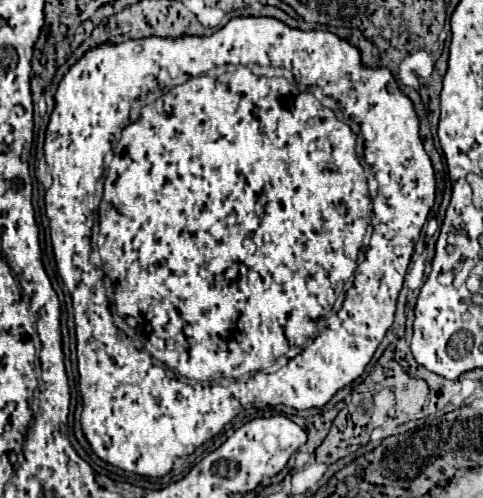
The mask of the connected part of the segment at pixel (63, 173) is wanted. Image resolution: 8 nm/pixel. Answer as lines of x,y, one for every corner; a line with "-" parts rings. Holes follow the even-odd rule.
237,16
237,18
231,18
231,20
229,20
229,22
227,22
227,24
225,24
225,26
223,26
223,28
221,28
221,30
217,30
217,32
213,32
213,34
211,34
211,36
179,36
179,38
159,38
159,36
149,36
149,38
141,38
141,40
129,40
129,42
123,42
123,44
101,44
101,48
89,48
89,50
87,50
87,52
85,52
85,54
83,54
83,56
81,56
81,60
77,60
77,62
75,62
75,64
73,64
73,66
71,66
71,68
69,68
69,70
67,70
67,72
65,72
65,76
63,76
63,78
61,78
61,82
59,82
59,88
57,88
57,94
55,94
55,108
53,108
53,112
51,112
51,120
49,120
49,126
47,126
47,138
45,138
45,142
44,142
44,156
45,156
45,160
47,160
47,166
49,166
49,170
51,170
51,176
53,176
53,184
51,184
51,187
50,187
50,188
49,188
49,190
47,190
47,192
46,192
46,194
45,194
45,208
46,208
46,215
47,215
47,218
49,218
49,228
50,228
50,236
51,236
51,241
52,241
52,246
53,246
53,252
54,252
54,256
55,256
55,260
56,260
56,264
57,264
57,268
58,268
58,270
59,270
59,274
60,274
60,277
61,277
61,279
62,279
62,278
63,278
63,282
62,282
62,284
63,284
63,292
64,292
64,293
65,293
65,294
67,294
67,293
69,293
69,295
70,295
70,296
71,296
71,298
72,298
72,301
70,301
70,300
68,300
68,299
67,299
67,300
66,300
66,299
65,299
65,305
66,305
66,310
67,310
67,312
68,312
68,313
69,313
69,314
73,314
73,316
74,316
74,322
75,322
75,332
76,332
76,339
77,339
77,361
78,361
78,372
79,372
79,382
78,382
78,385
79,385
79,392
81,392
81,398
83,398
83,414
81,414
81,428
83,428
83,434
85,434
85,438
87,438
87,440
89,440
89,444
91,444
91,448
93,448
93,452
95,452
95,454
97,454
97,456
99,456
99,458
101,458
101,460
105,460
105,462
107,462
107,464
111,464
111,466
117,466
117,468
121,468
121,470
127,470
127,472
135,472
135,474
141,474
141,476
149,476
149,478
161,478
161,476
165,476
165,474
169,474
169,472
171,472
171,466
173,466
173,460
175,460
175,458
179,458
179,456
189,456
189,454
193,454
193,450
195,450
195,448
197,448
197,446
201,446
201,444
205,444
205,442
207,442
207,440
211,440
211,438
213,438
213,436
217,436
217,434
219,434
219,432
221,432
221,430
223,430
223,426
225,426
225,424
227,424
227,422
231,422
231,420
233,420
233,418
235,418
235,416
237,416
237,414
239,414
239,412
243,412
243,410
247,410
247,408
253,408
253,406
255,406
255,408
263,408
263,406
277,406
277,404
283,404
283,406
289,406
289,408
295,408
295,410
307,410
307,408
323,408
323,406
325,406
325,404
327,404
327,402
329,402
329,400
331,400
331,398
333,398
333,396
335,396
335,392
339,392
339,390
341,390
341,388
343,388
343,386
347,386
347,384
351,384
351,382
353,382
353,380
357,380
357,378
359,378
359,376
361,376
361,374
363,374
363,372
365,372
365,366
367,366
367,364
369,364
369,360
371,360
371,358
373,358
373,354
375,354
375,350
377,350
377,346
379,346
379,344
381,344
381,341
382,341
382,340
383,340
383,338
384,338
384,336
385,336
385,334
386,334
386,332
387,332
387,330
388,330
388,329
389,329
389,328
390,328
390,327
391,327
391,326
392,326
392,324
393,324
393,322
394,322
394,318
395,318
395,312
396,312
396,310
397,310
397,296
399,296
399,290
401,290
401,288
403,288
403,278
405,278
405,272
407,272
407,266
409,266
409,262
411,262
411,254
413,254
413,248
415,248
415,244
417,244
417,240
419,240
419,234
421,234
421,228
423,228
423,224
425,224
425,222
427,222
427,216
429,216
429,212
431,212
431,206
433,206
433,204
435,204
435,174
433,174
433,166
431,166
431,160
429,160
429,156
427,156
427,152
425,152
425,150
423,150
423,142
421,142
421,136
419,136
419,118
417,118
417,112
415,112
415,108
413,108
413,102
411,102
411,100
409,100
409,96
405,96
405,94
403,94
403,92
401,92
401,88
399,88
399,84
397,84
397,80
395,80
395,76
393,76
393,74
391,74
391,70
387,70
387,68
365,68
365,66
363,66
363,62
361,62
361,52
359,52
359,48
355,48
355,46
353,46
353,44
349,44
349,42
347,42
347,40
343,40
343,38
339,38
339,36
337,36
337,34
333,34
333,32
327,32
327,30
299,30
299,28
291,28
291,26
287,26
287,24
285,24
285,22
281,22
281,20
277,20
277,18
271,18
271,16
-
225,64
231,64
231,66
235,66
235,70
231,70
231,72
229,72
229,70
227,70
227,72
221,72
221,74
215,74
215,72
217,72
217,70
219,70
219,68
221,68
221,66
225,66
-
245,64
259,64
259,66
267,66
267,64
273,64
273,66
281,66
281,68
289,68
289,70
293,70
293,74
295,74
295,78
297,78
297,80
299,80
299,82
301,82
301,84
305,84
305,86
321,86
321,88
323,88
323,92
325,92
325,94
331,94
331,96
335,96
335,98
337,98
337,100
339,100
339,104
341,104
341,106
343,106
343,110
345,110
345,114
347,114
347,116
349,116
349,118
351,118
351,120
353,120
353,122
355,122
355,124
359,124
359,128
361,128
361,132
363,132
363,138
365,138
365,162
367,162
367,164
369,164
369,166
371,166
371,172
373,172
373,174
375,174
375,176
377,176
377,180
379,180
379,194
377,194
377,198
373,198
373,202
371,202
371,196
369,196
369,186
367,186
367,176
365,176
365,172
363,172
363,164
361,164
361,156
359,156
359,154
357,154
357,134
355,134
355,132
353,132
353,130
351,130
351,126
349,126
349,124
345,124
345,122
343,122
343,120
339,120
339,118
337,118
337,114
335,114
335,112
333,112
333,110
329,110
329,108
325,108
325,106
323,106
323,104
321,104
321,102
319,102
319,100
317,100
317,98
315,98
315,96
313,96
313,94
307,94
307,92
303,92
303,94
301,94
301,92
297,92
297,88
295,88
295,86
293,86
293,84
291,84
291,82
289,82
289,80
287,80
287,78
267,78
267,76
259,76
259,74
253,74
253,72
251,72
251,68
247,68
247,66
245,66
-
157,74
159,74
159,75
158,75
158,80
159,80
159,83
160,83
160,85
161,85
161,86
163,86
163,87
165,87
165,88
164,88
164,89
169,89
169,90
167,90
167,92
161,92
161,94
159,94
159,93
157,93
157,92
159,92
159,84
157,84
-
133,102
141,102
141,104
143,104
143,102
149,102
149,104
143,104
143,106
141,106
141,110
139,110
139,112
141,112
141,116
137,116
137,120
135,120
135,118
133,118
133,120
131,120
131,116
129,116
129,112
131,112
131,104
133,104
-
111,152
113,152
113,158
111,158
111,162
109,162
109,164
107,164
107,168
109,168
109,172
107,172
107,174
105,174
105,182
103,182
103,196
101,196
101,202
99,202
99,206
97,206
97,198
95,198
95,192
97,192
97,190
95,190
95,188
97,188
97,182
99,182
99,180
101,180
101,178
103,178
103,172
105,172
105,156
107,156
107,154
111,154
-
95,212
97,212
97,224
99,224
99,238
97,238
97,246
99,246
99,255
98,255
98,254
97,254
97,251
93,251
93,252
92,252
92,254
91,254
91,246
89,246
89,240
91,240
91,232
93,232
93,220
95,220
-
369,222
371,222
371,224
373,224
373,234
371,234
371,238
369,238
369,242
367,242
367,252
365,252
365,260
363,260
363,262
361,262
361,264
359,264
359,266
357,266
357,258
359,258
359,252
361,252
361,250
363,250
363,238
365,238
365,232
367,232
367,226
369,226
-
103,272
105,272
105,276
107,276
107,278
109,278
109,280
111,280
111,284
113,284
113,292
115,292
115,312
117,312
117,316
119,316
119,318
121,318
121,320
125,320
125,324
127,324
127,326
129,326
129,328
131,328
131,330
135,330
135,334
137,334
137,340
139,340
139,342
141,342
141,348
137,348
137,346
135,346
135,342
133,342
133,340
131,340
131,338
129,338
129,336
127,336
127,334
125,334
125,332
121,332
121,330
119,330
119,328
117,328
117,326
115,326
115,324
113,324
113,312
111,312
111,308
109,308
109,306
107,306
107,296
105,296
105,282
103,282
103,278
104,278
104,273
103,273
-
349,276
354,276
354,281
355,281
355,284
353,284
353,286
352,286
352,287
351,287
351,288
350,288
350,289
349,289
349,290
348,290
348,291
347,291
347,292
346,292
346,296
347,296
347,300
346,300
346,302
345,302
345,303
344,303
344,305
343,305
343,307
342,307
342,309
341,309
341,310
340,310
340,311
338,311
338,312
335,312
335,313
331,313
331,314
330,314
330,315
328,315
328,316
327,316
327,317
325,317
325,319
324,319
324,320
325,320
325,328
324,328
324,329
323,329
323,330
319,330
319,326
321,326
321,322
322,322
322,320
323,320
323,319
320,319
320,320
319,320
319,318
321,318
321,314
323,314
323,312
325,312
325,310
327,310
327,308
329,308
329,306
335,306
335,302
333,302
333,292
335,292
335,286
337,286
337,284
343,284
343,286
345,286
345,280
349,280
-
291,348
303,348
303,352
301,352
301,354
299,354
299,356
295,356
295,358
291,358
291,360
289,360
289,364
287,364
287,366
285,366
285,368
279,368
279,370
277,370
277,372
273,372
273,374
267,374
267,372
265,372
265,370
269,370
269,368
271,368
271,366
273,366
273,364
275,364
275,360
277,360
277,358
279,358
279,356
281,356
281,354
285,354
285,352
287,352
287,350
291,350
-
189,380
195,380
195,382
197,382
197,384
195,384
195,386
189,386
189,384
185,384
185,382
186,382
186,383
189,383
189,382
190,382
190,381
189,381

